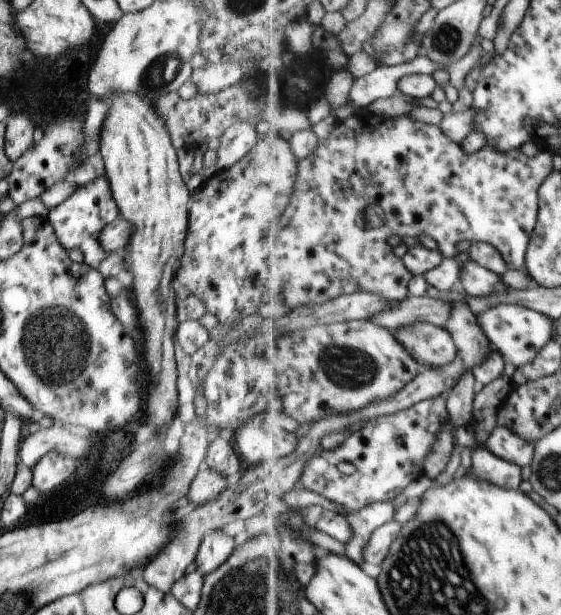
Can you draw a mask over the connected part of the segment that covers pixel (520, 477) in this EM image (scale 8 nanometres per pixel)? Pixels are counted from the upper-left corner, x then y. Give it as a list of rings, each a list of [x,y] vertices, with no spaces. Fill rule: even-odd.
[[[478,445],[476,455],[474,455],[474,465],[470,469],[471,473],[476,473],[478,477],[482,475],[484,479],[494,481],[496,485],[504,486],[504,489],[520,489],[524,483],[524,469],[516,463],[510,463],[498,457],[490,448]]]

